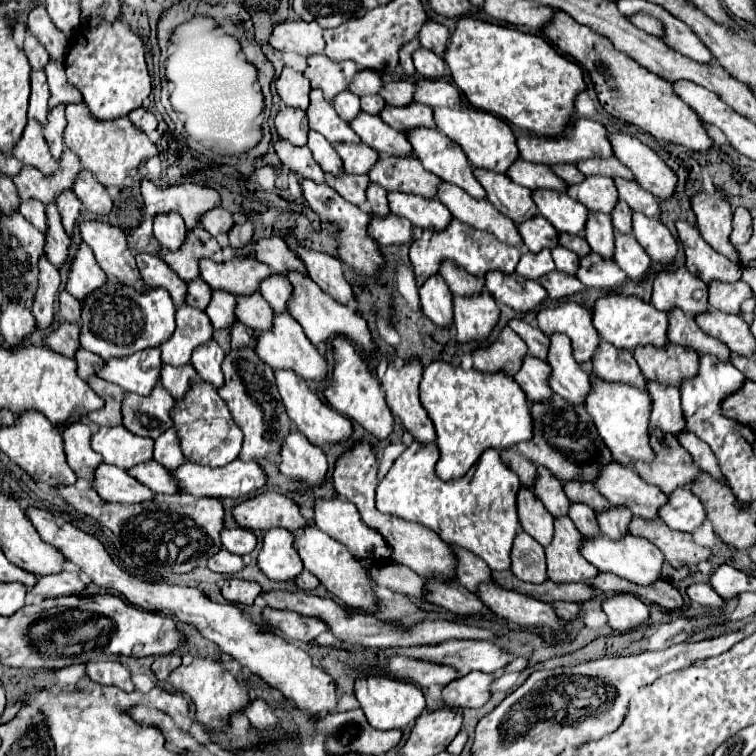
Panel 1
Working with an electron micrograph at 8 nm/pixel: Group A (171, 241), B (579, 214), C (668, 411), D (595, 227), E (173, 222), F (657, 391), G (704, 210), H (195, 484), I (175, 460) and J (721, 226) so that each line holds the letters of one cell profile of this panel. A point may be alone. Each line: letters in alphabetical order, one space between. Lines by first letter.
A E
B
C F
D
G J
H
I

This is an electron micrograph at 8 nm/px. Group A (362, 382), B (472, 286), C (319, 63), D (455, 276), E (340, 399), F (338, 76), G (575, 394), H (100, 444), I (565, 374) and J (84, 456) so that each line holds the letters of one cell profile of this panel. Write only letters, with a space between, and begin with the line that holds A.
A E
B D
C F
G I
H
J

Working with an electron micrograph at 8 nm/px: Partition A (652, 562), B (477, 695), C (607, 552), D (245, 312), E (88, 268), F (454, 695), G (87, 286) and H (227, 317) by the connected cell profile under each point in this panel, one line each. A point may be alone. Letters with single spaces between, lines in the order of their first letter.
A C
B F
D
E G
H

